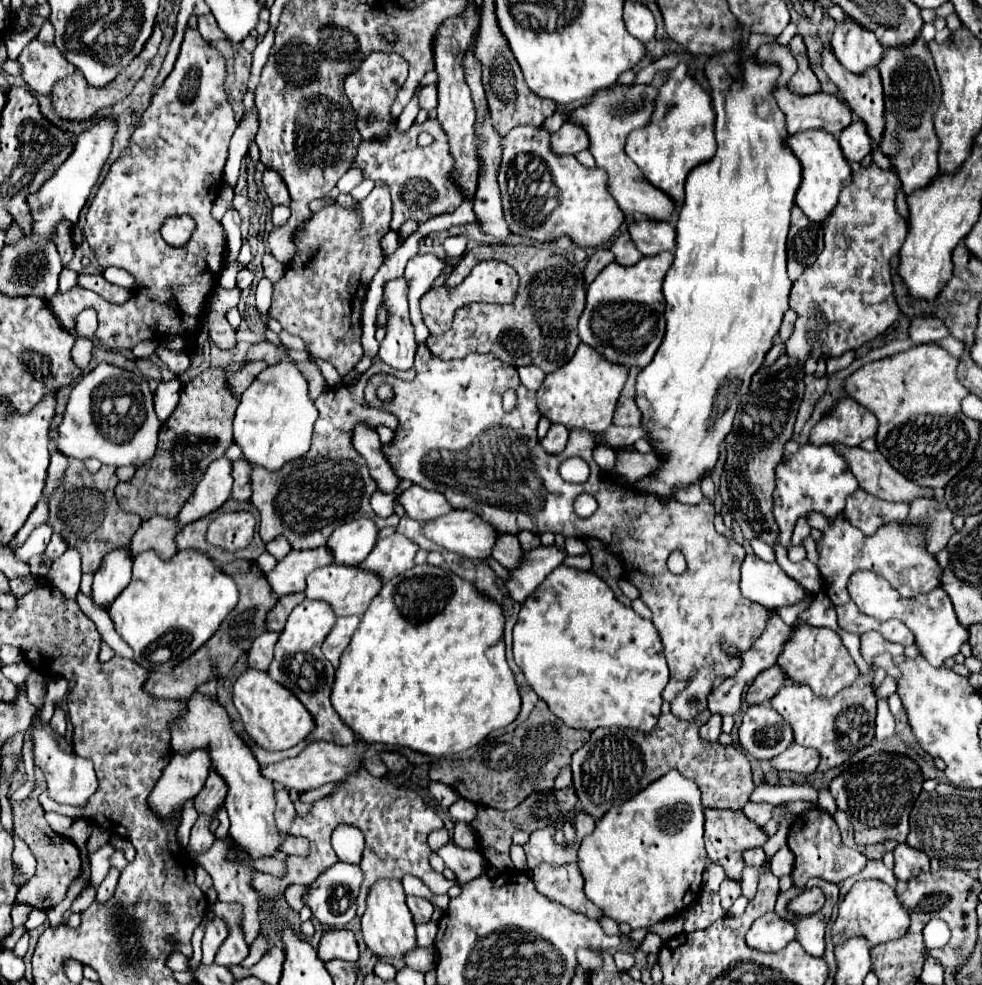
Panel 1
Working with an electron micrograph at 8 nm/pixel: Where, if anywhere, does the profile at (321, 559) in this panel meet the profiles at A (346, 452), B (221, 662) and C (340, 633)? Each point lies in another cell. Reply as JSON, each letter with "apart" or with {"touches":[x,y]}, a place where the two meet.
{"A":{"touches":[309,548]},"B":{"touches":[271,586]},"C":"apart"}

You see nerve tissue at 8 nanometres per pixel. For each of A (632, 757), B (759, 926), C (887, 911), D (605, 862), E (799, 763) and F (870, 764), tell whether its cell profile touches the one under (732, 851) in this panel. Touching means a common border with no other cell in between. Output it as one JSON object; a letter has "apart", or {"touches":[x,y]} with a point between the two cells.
{"A":{"touches":[723,809]},"B":"apart","C":"apart","D":{"touches":[703,834]},"E":"apart","F":"apart"}

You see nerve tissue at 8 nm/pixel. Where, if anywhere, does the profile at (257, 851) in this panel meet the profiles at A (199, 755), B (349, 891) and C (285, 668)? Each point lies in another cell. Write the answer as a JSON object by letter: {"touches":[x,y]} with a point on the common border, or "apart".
{"A":{"touches":[196,748]},"B":"apart","C":{"touches":[249,748]}}

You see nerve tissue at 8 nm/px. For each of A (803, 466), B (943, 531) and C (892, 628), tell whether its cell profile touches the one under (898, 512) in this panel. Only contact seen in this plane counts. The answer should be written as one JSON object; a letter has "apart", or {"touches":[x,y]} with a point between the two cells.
{"A":{"touches":[848,498]},"B":{"touches":[909,511]},"C":{"touches":[866,532]}}

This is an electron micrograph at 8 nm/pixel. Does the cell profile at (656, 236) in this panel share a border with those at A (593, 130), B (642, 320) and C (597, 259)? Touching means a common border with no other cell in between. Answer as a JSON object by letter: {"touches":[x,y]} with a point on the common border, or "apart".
{"A":{"touches":[646,221]},"B":{"touches":[657,253]},"C":"apart"}

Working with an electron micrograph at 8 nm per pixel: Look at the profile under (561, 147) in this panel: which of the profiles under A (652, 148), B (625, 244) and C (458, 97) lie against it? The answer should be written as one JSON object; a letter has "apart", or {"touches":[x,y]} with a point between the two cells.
{"A":"apart","B":"apart","C":"apart"}

